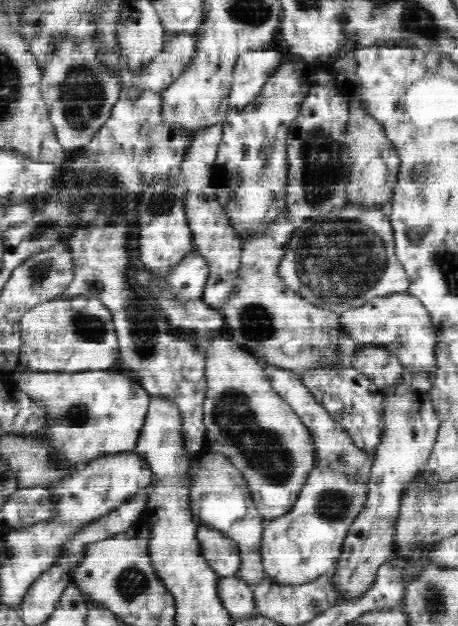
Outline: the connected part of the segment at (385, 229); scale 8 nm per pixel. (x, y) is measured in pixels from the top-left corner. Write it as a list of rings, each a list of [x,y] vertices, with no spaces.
[[[335,208],[323,218],[304,220],[288,246],[279,271],[288,287],[336,315],[376,298],[406,294],[411,289],[410,276],[395,253],[391,222],[381,210]]]

